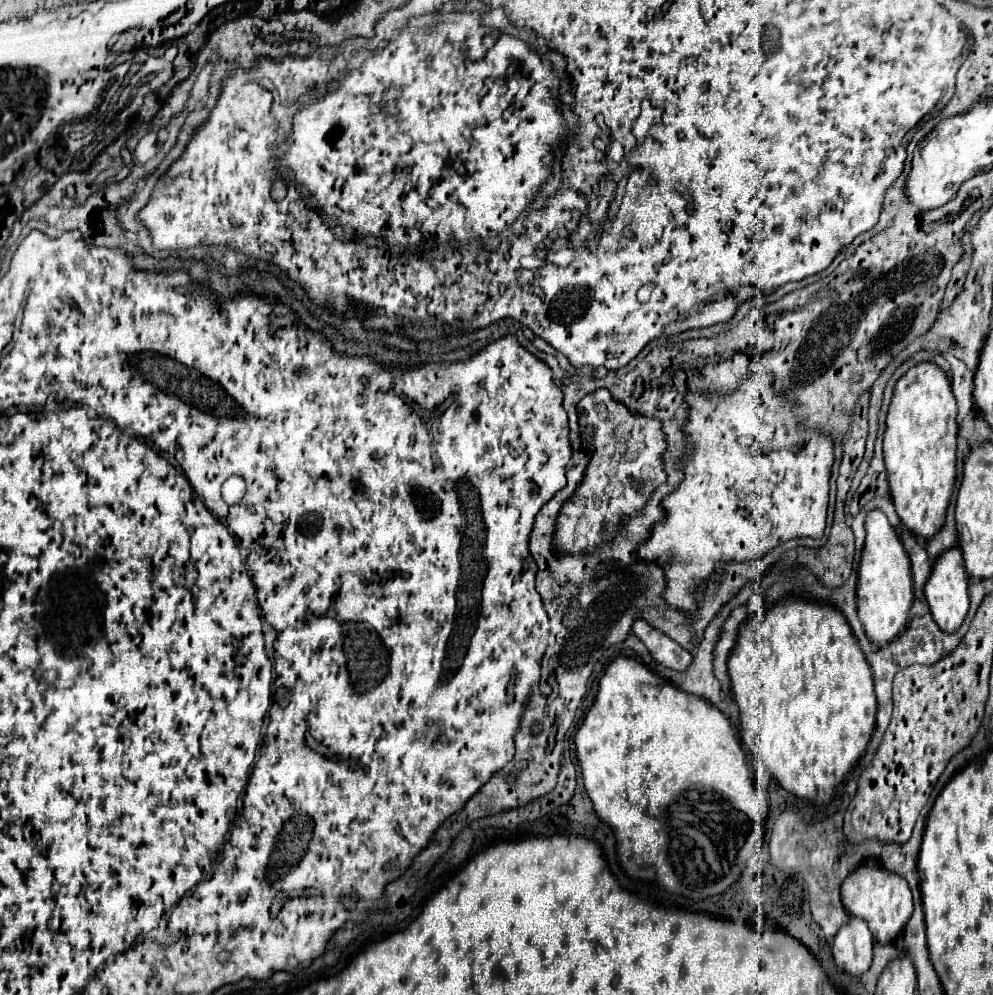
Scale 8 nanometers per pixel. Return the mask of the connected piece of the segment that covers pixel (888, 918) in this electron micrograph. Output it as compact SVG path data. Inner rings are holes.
M863 863L859 865L841 885L841 899L849 915L865 919L873 937L879 943L891 943L895 941L903 927L907 925L907 919L913 913L913 899L911 889L907 885L907 879L903 879L899 873L883 871L881 865L875 863Z

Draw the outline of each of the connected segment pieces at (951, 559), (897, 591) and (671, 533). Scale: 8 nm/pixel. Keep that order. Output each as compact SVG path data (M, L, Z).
M951 547L947 551L943 551L931 569L931 575L927 579L927 587L925 587L925 599L929 603L931 615L935 619L935 623L947 631L953 633L959 629L959 625L963 623L967 609L969 609L969 593L967 593L967 573L965 573L965 565L961 563L961 551L959 547Z
M873 509L865 517L865 545L859 563L857 577L857 609L859 621L871 641L877 645L887 645L895 639L909 621L909 607L913 599L913 581L907 553L903 551L903 543L895 533L893 525L887 521L885 513Z
M753 365L749 379L733 393L733 395L719 395L715 393L711 399L707 397L699 397L697 393L687 393L687 401L689 401L689 423L685 427L687 431L687 447L691 449L691 461L685 467L685 479L681 481L681 485L663 501L663 507L667 509L667 519L663 523L657 523L653 529L653 535L639 547L637 555L641 559L651 559L651 561L659 561L659 563L667 563L667 591L665 591L665 599L673 609L683 609L693 613L697 603L691 595L693 587L703 583L705 579L711 577L715 565L719 561L749 561L749 559L759 559L763 557L769 549L773 549L775 545L795 539L795 537L815 537L819 539L823 535L825 529L825 513L827 513L827 499L829 499L829 473L831 473L831 465L833 465L833 443L829 437L823 437L819 433L813 431L801 431L795 425L793 413L791 413L791 403L783 397L783 395L775 395L771 389L771 381L773 377L765 371L759 369L759 365Z

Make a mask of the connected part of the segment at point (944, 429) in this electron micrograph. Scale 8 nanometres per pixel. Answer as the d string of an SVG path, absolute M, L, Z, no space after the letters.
M919 363L895 383L883 437L889 491L901 523L911 533L925 539L931 539L943 527L945 511L957 477L955 417L957 403L949 377L941 367L933 363Z

